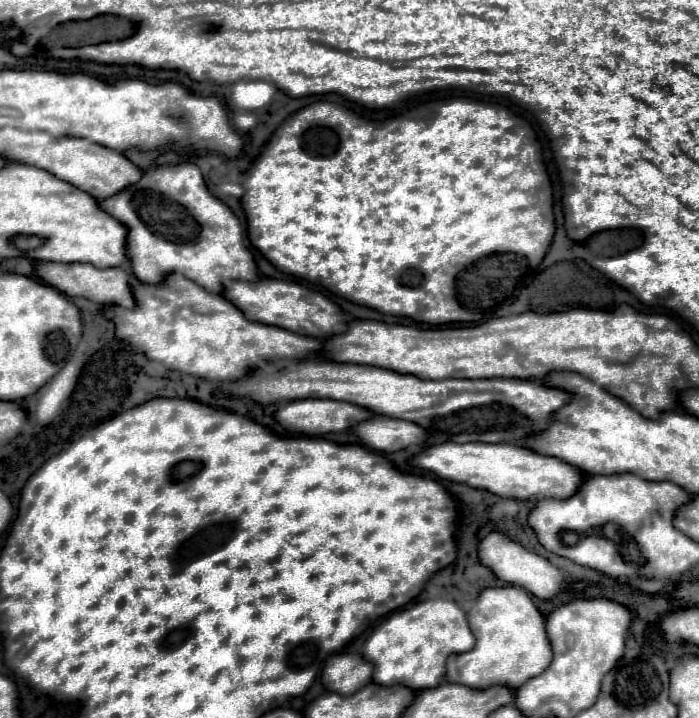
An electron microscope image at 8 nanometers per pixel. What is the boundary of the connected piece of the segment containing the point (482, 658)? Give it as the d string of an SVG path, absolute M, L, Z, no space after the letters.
M512 585L485 588L473 604L474 607L468 613L464 611L464 614L476 637L476 645L468 653L448 657L448 683L460 683L476 691L494 685L518 689L548 667L548 661L552 661L552 649L548 649L544 617L532 603L530 595L524 593L524 589Z

